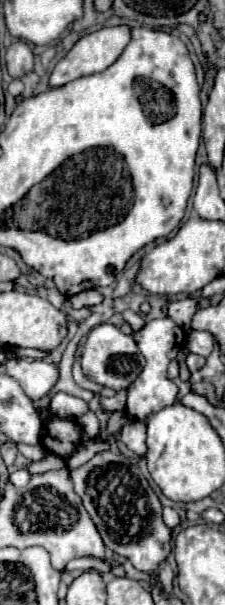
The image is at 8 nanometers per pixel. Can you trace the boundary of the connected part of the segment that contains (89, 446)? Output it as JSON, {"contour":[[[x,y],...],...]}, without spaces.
{"contour":[[[99,440],[99,442],[83,442],[77,452],[69,458],[67,466],[71,468],[79,468],[81,464],[89,462],[97,452],[103,452],[103,450],[109,450],[109,442],[107,440]]]}

